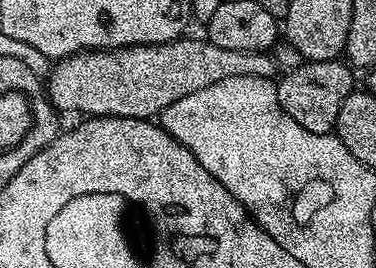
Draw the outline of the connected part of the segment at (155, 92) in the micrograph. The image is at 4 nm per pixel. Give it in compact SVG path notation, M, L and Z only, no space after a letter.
M184 35L177 41L160 45L148 43L125 49L74 53L54 62L45 81L45 92L52 105L64 114L155 119L169 103L177 103L177 99L185 99L185 95L193 95L193 91L221 83L221 79L234 79L236 75L276 76L270 52L229 51L229 47L217 47L202 36L191 36Z

